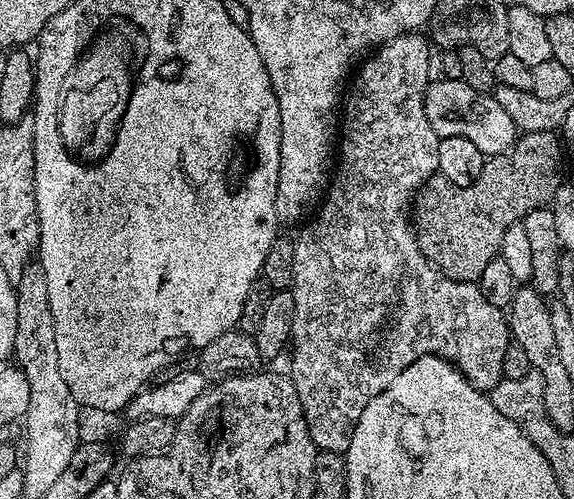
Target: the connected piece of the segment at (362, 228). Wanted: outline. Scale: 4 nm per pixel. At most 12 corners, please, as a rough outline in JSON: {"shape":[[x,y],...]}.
{"shape":[[428,41],[360,63],[296,235],[291,377],[318,451],[415,360],[476,390],[502,307],[423,256]]}

